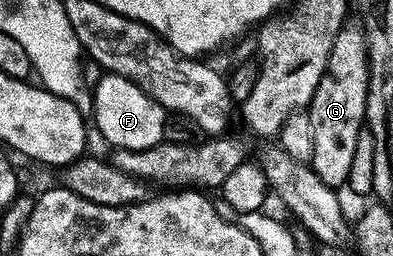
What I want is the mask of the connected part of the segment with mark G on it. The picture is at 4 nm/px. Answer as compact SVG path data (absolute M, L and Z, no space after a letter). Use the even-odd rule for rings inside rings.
M344 27L333 41L324 75L317 84L313 98L307 106L313 128L314 149L309 159L313 172L323 183L335 189L346 184L352 169L356 140L366 118L369 61L365 34L359 29Z

